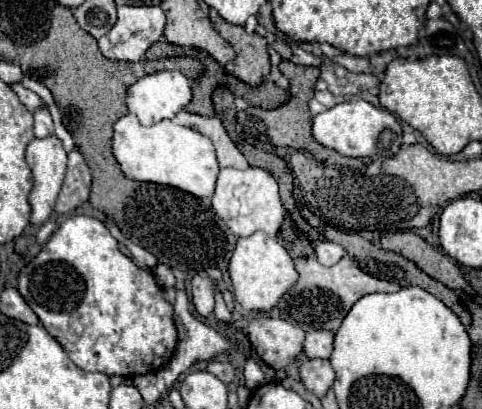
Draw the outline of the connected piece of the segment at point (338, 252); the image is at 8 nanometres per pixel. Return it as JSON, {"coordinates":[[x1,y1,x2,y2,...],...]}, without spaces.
{"coordinates":[[329,240,317,242,315,244,315,252,317,252,317,258,319,258,319,262,323,266,333,266,333,264,337,264,345,256,345,250,339,244,329,242]]}

